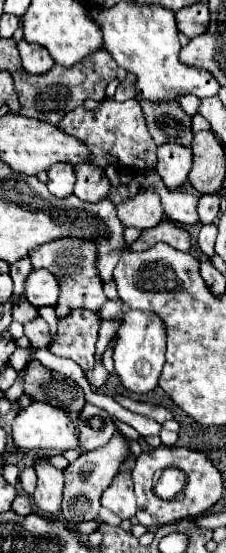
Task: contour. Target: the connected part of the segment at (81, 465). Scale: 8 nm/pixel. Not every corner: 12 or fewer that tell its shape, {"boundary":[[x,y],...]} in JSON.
{"boundary":[[115,431],[63,471],[69,525],[97,519],[101,493],[131,453]]}

